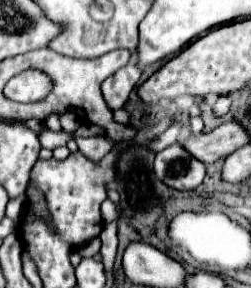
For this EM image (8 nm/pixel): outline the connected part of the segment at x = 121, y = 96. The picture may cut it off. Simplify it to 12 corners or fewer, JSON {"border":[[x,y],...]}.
{"border":[[128,63],[102,83],[112,111],[124,107],[142,69]]}

